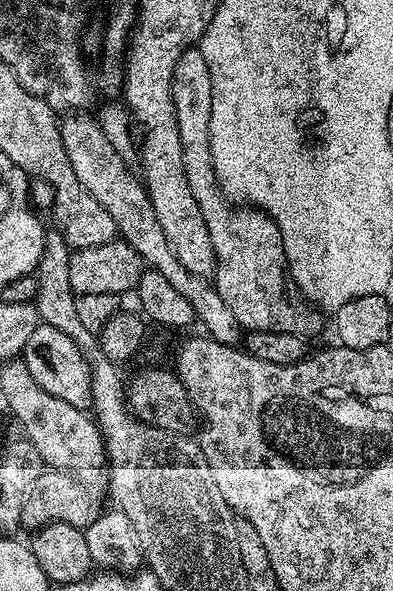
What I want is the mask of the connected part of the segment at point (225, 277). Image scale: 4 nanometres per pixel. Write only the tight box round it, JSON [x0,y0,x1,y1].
[171,46,323,337]

